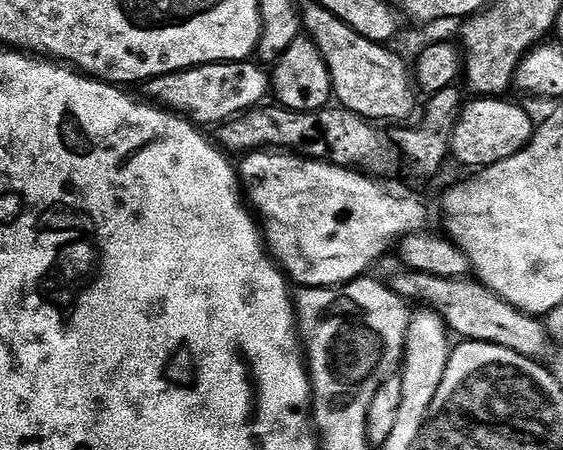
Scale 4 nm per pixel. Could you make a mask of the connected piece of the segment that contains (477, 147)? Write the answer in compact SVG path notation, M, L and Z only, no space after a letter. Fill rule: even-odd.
M477 97L474 103L466 102L453 130L452 158L469 169L490 167L515 153L531 141L535 130L532 119L517 103L508 103L505 97Z

